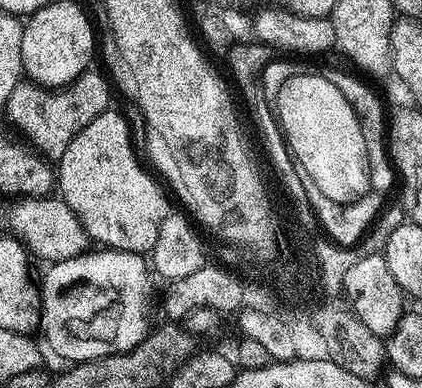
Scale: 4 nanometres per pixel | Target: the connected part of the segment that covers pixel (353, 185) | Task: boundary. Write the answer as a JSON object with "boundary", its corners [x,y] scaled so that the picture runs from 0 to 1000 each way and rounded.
{"boundary":[[[756,186],[701,188],[664,219],[654,240],[649,299],[680,361],[699,420],[791,523],[827,528],[879,490],[867,369],[858,369],[858,327],[820,265],[820,245]]]}

